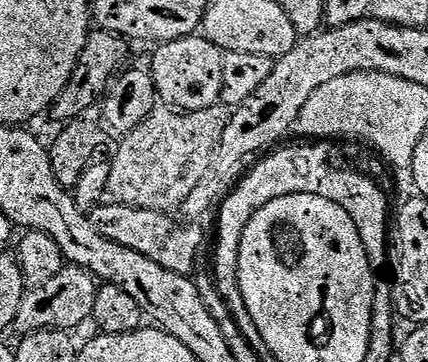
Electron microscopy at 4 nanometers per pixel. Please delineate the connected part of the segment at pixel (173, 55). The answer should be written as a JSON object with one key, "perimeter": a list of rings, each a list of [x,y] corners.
{"perimeter":[[[204,35],[167,41],[156,46],[151,72],[162,106],[190,113],[218,104],[223,91],[223,59],[225,54]]]}

